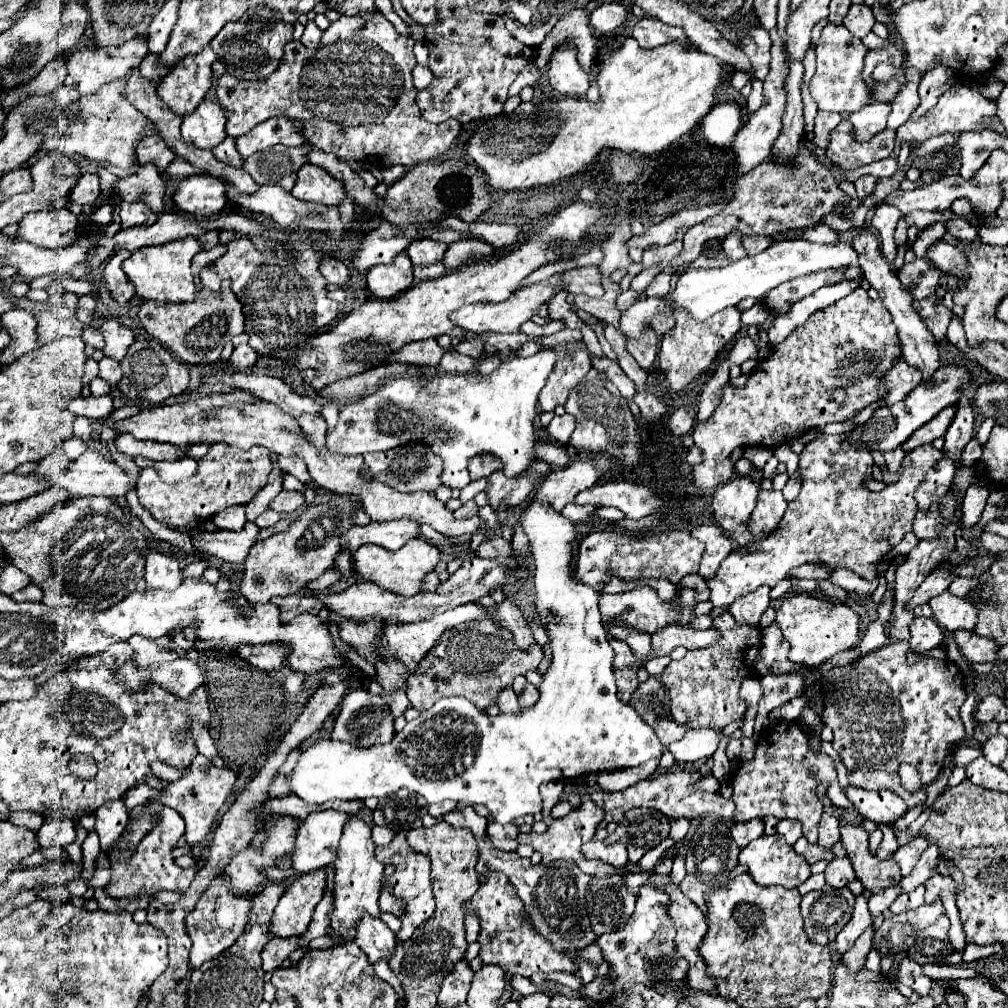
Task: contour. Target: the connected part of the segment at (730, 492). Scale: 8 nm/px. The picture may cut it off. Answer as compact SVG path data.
M734 476L720 484L712 496L712 512L726 534L740 546L748 542L748 516L756 506L760 484L750 476Z

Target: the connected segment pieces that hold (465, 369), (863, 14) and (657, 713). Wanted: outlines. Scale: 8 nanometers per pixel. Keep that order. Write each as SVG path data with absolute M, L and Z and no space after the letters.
M444 354L440 360L440 368L450 374L474 374L476 360L464 356L464 354Z
M852 4L848 14L844 16L844 26L856 36L856 38L864 38L872 26L874 26L876 18L870 6L866 4Z
M650 676L646 682L638 686L630 704L636 708L640 718L650 726L654 726L658 718L670 716L670 700L666 696L666 688L654 676Z

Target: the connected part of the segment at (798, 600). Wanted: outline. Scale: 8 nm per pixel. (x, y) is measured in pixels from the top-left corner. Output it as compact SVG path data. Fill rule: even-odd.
M796 594L786 598L778 608L776 624L790 642L790 660L800 666L820 666L838 652L846 652L860 642L860 626L856 612L846 604L832 604L812 594Z

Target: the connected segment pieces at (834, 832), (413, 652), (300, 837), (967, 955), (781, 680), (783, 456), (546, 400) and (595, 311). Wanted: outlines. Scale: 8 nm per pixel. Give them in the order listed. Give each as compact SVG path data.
M824 814L822 820L820 820L820 838L818 838L818 844L830 848L838 838L840 838L838 818L834 818L830 814Z
M468 602L468 604L456 606L452 610L446 610L430 620L420 620L420 622L410 622L410 624L396 624L396 620L384 620L384 638L380 642L376 642L376 646L378 646L378 652L382 658L396 656L406 664L406 670L412 672L416 668L416 664L426 656L426 652L434 646L436 638L440 638L448 628L454 628L454 626L458 626L462 622L470 622L470 620L482 620L486 616L488 616L488 612L482 606L478 606L476 602Z
M320 810L300 822L292 852L292 866L298 874L324 868L336 860L342 828L348 818L344 812Z
M968 944L964 948L964 962L974 962L986 956L992 956L996 952L1000 952L1000 944L990 944L990 946L976 946L976 944Z
M788 672L788 674L766 674L760 678L760 682L764 686L764 696L760 700L760 708L758 708L754 725L754 732L758 735L770 724L768 720L770 710L802 694L804 680L798 672Z
M782 444L782 446L776 446L776 448L772 448L772 452L774 452L774 456L780 460L780 462L784 462L787 467L787 474L789 476L792 475L792 472L796 472L796 464L798 464L798 456L790 450L790 446L788 444Z
M580 350L572 360L564 358L558 360L556 368L552 370L552 376L548 376L548 382L544 390L538 396L542 412L552 412L556 406L566 404L570 390L576 386L578 380L586 376L590 370L590 354Z
M604 278L604 290L606 294L602 298L588 298L588 296L576 296L574 304L580 308L580 310L586 310L588 314L596 316L598 320L602 322L608 322L608 324L616 324L620 320L620 310L616 310L614 302L616 302L616 296L622 292L618 284L610 282L608 278Z

